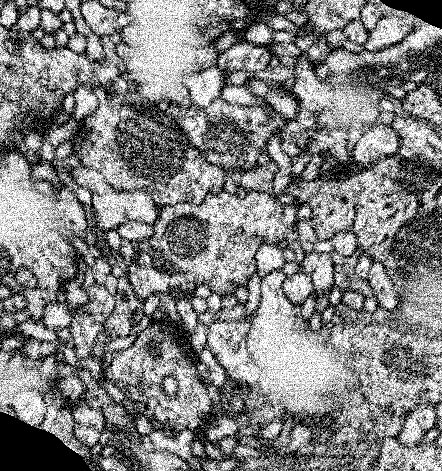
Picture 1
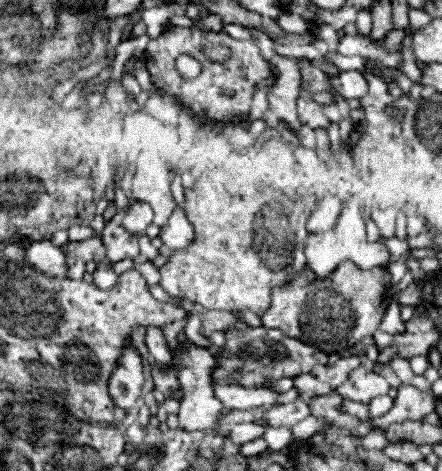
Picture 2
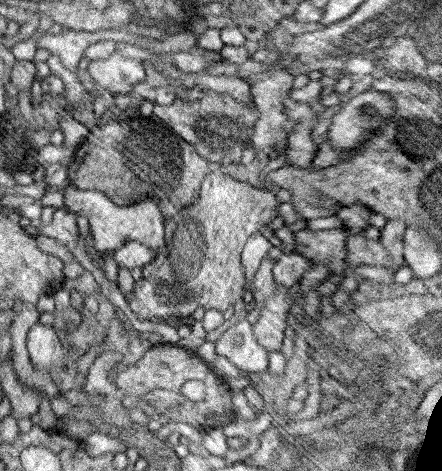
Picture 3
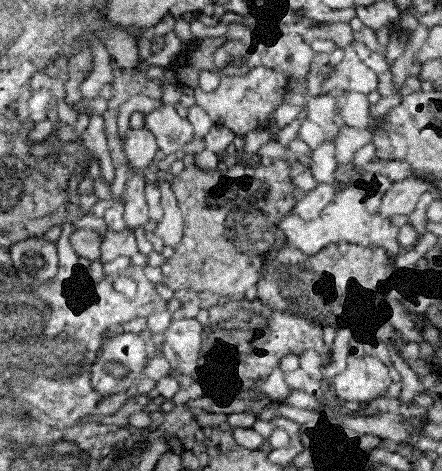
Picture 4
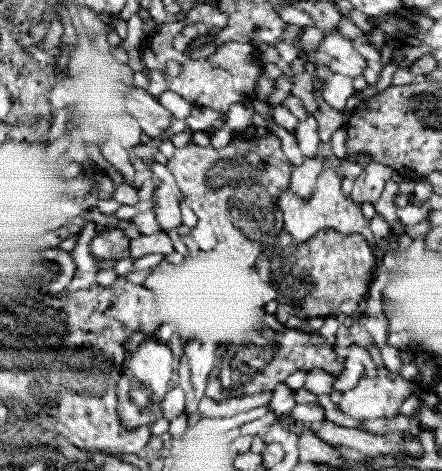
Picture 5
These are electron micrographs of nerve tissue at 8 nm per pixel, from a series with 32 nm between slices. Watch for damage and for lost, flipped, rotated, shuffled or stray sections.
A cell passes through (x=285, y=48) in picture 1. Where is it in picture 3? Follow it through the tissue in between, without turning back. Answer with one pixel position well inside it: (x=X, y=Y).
(x=237, y=55)

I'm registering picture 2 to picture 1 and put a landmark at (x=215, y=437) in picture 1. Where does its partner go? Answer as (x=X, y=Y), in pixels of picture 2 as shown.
(x=133, y=51)

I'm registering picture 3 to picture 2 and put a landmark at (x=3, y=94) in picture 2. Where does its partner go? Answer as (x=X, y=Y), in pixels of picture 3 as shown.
(x=397, y=421)

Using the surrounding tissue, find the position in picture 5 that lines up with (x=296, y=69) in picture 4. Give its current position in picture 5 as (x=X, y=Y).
(x=265, y=39)

